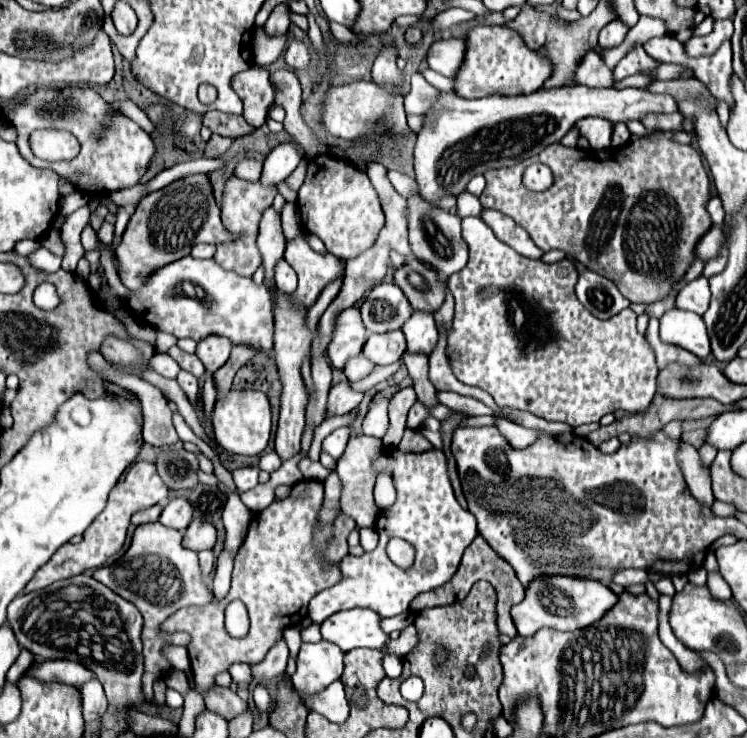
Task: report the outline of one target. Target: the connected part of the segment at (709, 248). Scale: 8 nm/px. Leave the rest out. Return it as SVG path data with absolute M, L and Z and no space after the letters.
M713 226L697 244L695 252L697 252L697 258L701 260L711 260L719 254L719 248L723 244L723 232L719 226Z

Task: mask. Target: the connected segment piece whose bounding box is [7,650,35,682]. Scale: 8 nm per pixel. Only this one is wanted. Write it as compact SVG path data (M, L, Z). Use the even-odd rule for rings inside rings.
M21 650L21 654L19 654L19 658L13 662L13 666L9 668L9 672L7 672L7 682L17 682L29 668L31 668L31 664L33 664L33 656L29 654L29 652L25 652L25 650Z

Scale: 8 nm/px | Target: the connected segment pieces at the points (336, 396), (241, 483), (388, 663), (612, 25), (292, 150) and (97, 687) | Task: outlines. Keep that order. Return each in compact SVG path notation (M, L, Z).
M343 380L343 382L335 384L329 392L329 416L347 414L353 408L357 408L361 400L363 400L363 392L353 390L351 382Z
M239 468L239 470L233 470L231 474L237 484L237 490L241 492L251 490L259 484L259 468Z
M386 654L383 659L383 668L390 678L398 678L403 670L402 660L395 658L391 654Z
M613 20L609 22L601 32L599 32L599 46L601 48L613 48L619 46L627 34L629 26L623 24L621 20Z
M279 144L273 148L273 152L267 156L263 164L263 174L261 174L261 184L265 186L277 186L283 182L299 164L299 150L293 144Z
M97 678L85 682L83 686L77 686L83 702L83 718L85 722L99 720L107 712L107 698L101 688L101 682Z

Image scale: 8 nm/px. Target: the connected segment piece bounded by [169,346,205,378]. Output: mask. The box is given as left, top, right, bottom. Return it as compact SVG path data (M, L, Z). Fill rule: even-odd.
M173 346L173 348L169 350L169 356L171 356L173 360L177 360L177 364L181 366L181 369L191 372L191 374L193 374L193 376L197 376L197 378L201 378L201 376L203 376L205 366L201 364L201 360L199 360L195 354L181 352L177 346Z

